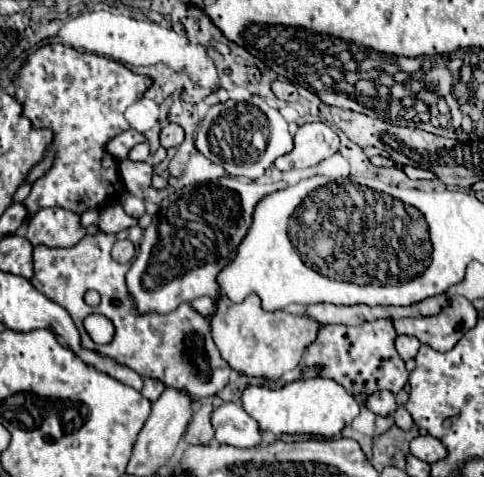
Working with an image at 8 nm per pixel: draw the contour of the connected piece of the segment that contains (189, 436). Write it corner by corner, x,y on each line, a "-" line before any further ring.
202,404
194,416
188,422
188,428
184,432
184,440
188,444
206,444
208,440
214,438
214,430
210,424
210,414
212,414
212,404

